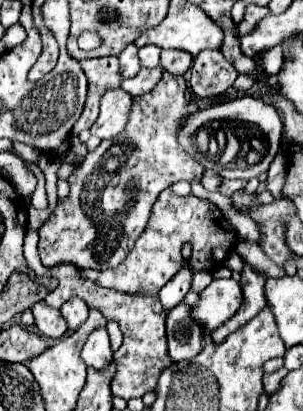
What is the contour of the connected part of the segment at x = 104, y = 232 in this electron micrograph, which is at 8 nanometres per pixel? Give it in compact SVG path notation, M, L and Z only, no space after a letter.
M163 73L161 81L155 85L155 89L147 95L133 99L133 111L131 119L127 123L125 133L119 137L119 143L103 141L95 151L91 151L83 165L75 169L75 173L69 177L69 197L55 207L51 217L43 223L39 229L39 257L41 263L51 267L55 263L73 263L79 269L113 269L117 267L129 253L129 249L135 245L137 237L145 231L145 223L149 221L149 213L153 209L153 203L157 201L159 193L167 189L173 181L193 181L201 179L203 165L195 161L193 155L189 155L181 145L177 145L179 131L183 129L189 115L197 113L199 105L195 97L189 93L187 81L183 75Z

